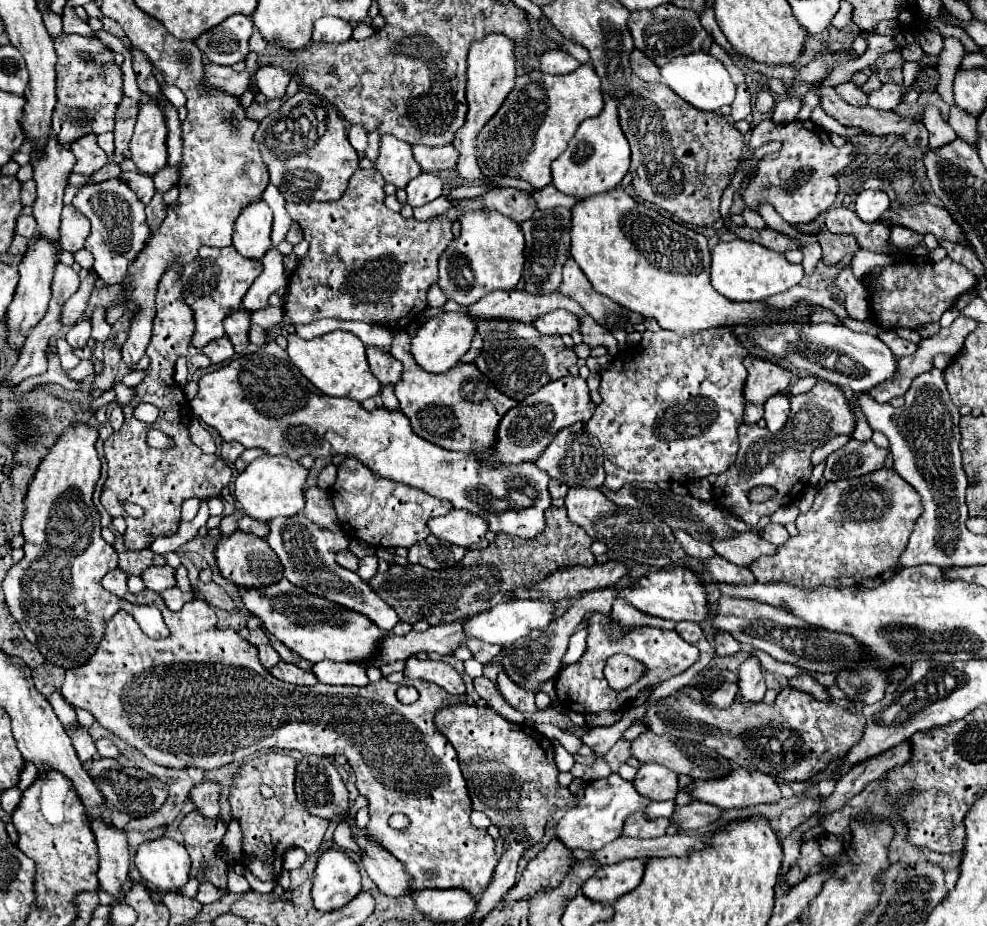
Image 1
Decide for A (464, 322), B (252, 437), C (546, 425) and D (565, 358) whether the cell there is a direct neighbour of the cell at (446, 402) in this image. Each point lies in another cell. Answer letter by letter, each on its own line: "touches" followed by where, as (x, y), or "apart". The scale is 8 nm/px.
A: touches (422, 367)
B: touches (431, 441)
C: touches (497, 432)
D: touches (492, 383)

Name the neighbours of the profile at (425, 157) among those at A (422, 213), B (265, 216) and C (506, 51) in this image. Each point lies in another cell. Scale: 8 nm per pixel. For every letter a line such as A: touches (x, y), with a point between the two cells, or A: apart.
A: apart
B: apart
C: touches (457, 154)

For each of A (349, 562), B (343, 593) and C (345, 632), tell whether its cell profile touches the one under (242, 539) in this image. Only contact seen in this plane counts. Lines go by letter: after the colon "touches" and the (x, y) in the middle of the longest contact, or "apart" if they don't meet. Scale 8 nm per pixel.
A: apart
B: touches (277, 557)
C: touches (262, 586)

